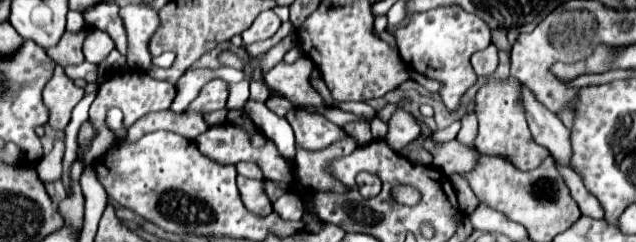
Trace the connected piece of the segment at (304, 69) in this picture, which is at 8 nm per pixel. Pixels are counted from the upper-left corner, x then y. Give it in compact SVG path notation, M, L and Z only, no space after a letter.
M303 55L293 65L279 63L275 65L267 75L267 85L281 93L287 101L291 101L295 107L315 107L315 109L329 109L325 99L321 99L319 91L313 91L313 85L309 81L309 73L315 69L315 63Z

